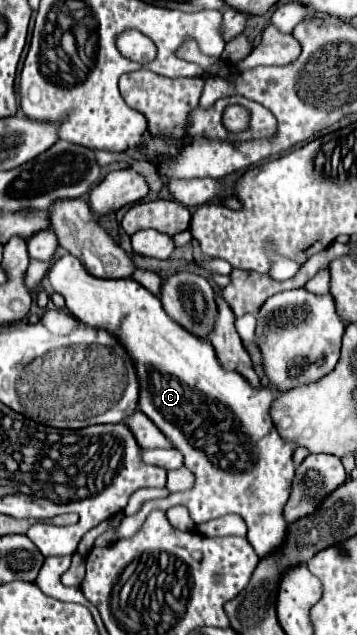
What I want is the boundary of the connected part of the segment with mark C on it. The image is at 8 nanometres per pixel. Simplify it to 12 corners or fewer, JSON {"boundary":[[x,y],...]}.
{"boundary":[[72,254],[48,282],[136,362],[138,408],[184,454],[196,524],[242,516],[260,558],[287,533],[296,466],[256,390],[132,278]]}

